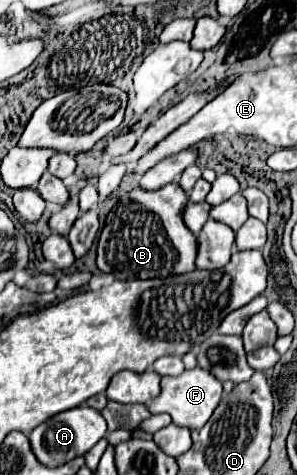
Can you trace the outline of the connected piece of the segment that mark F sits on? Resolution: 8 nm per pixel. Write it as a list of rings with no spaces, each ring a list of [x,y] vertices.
[[[194,368],[194,370],[184,370],[180,376],[174,376],[174,378],[172,376],[162,378],[160,396],[154,398],[146,408],[150,410],[150,414],[170,414],[172,422],[176,426],[196,430],[208,422],[208,418],[212,416],[220,398],[222,398],[222,384],[206,370]]]

